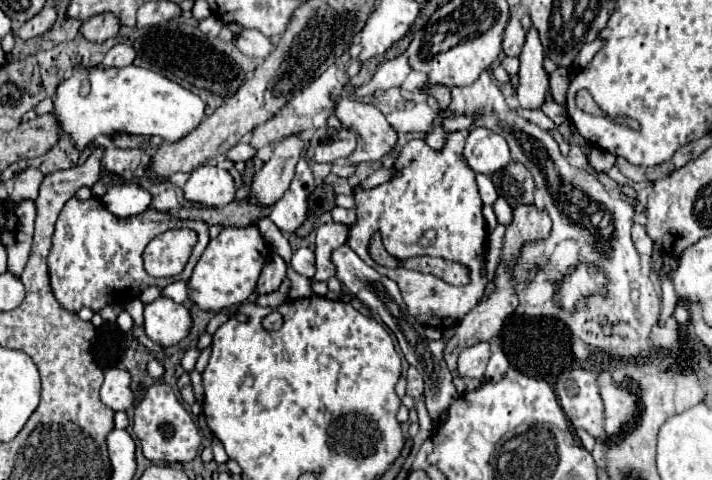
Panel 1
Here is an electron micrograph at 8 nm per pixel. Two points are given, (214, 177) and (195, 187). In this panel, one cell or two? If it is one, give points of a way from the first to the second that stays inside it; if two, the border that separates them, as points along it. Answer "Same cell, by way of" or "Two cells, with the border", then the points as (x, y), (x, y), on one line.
Same cell, by way of (197, 181)

